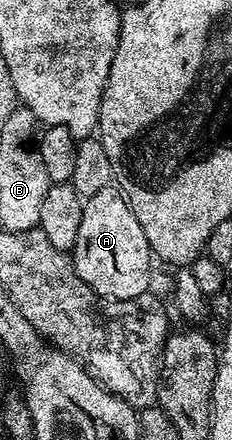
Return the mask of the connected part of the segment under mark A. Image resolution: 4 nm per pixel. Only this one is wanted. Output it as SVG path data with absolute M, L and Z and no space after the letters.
M104 189L84 198L84 203L79 239L75 239L75 247L71 251L79 279L83 279L83 283L87 283L87 287L91 287L99 297L107 297L111 301L131 299L150 292L151 254L147 235L143 235L143 227L139 227L139 219L135 219L135 211L131 211L120 189Z

